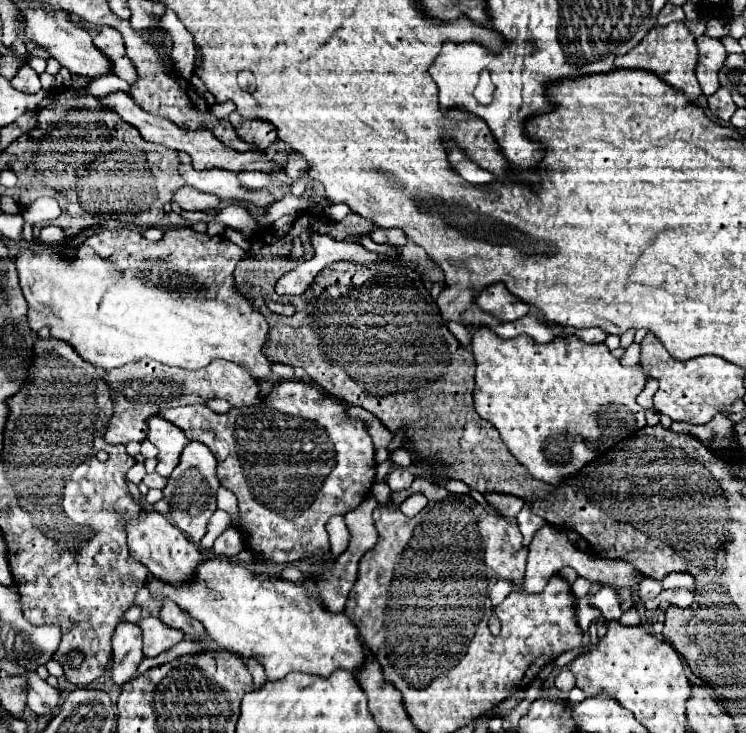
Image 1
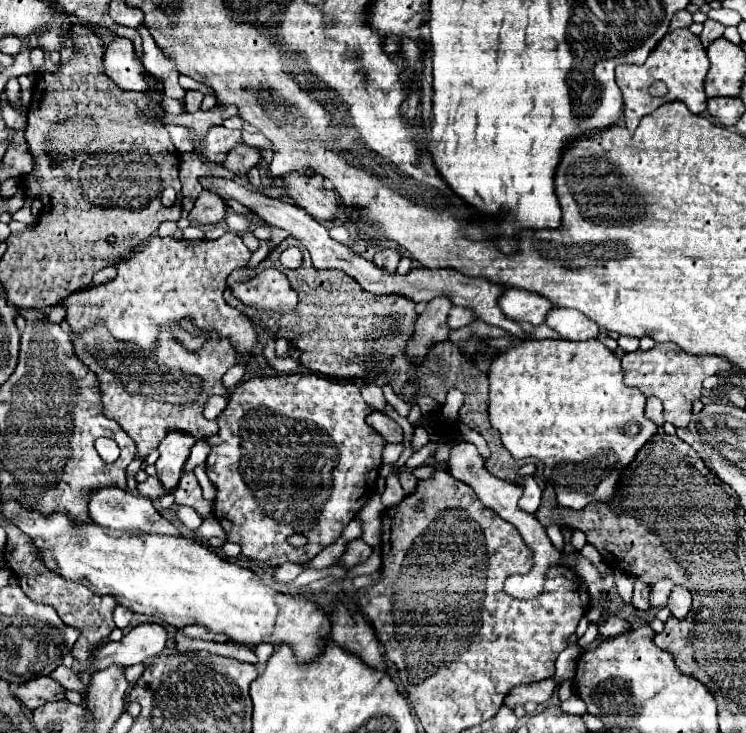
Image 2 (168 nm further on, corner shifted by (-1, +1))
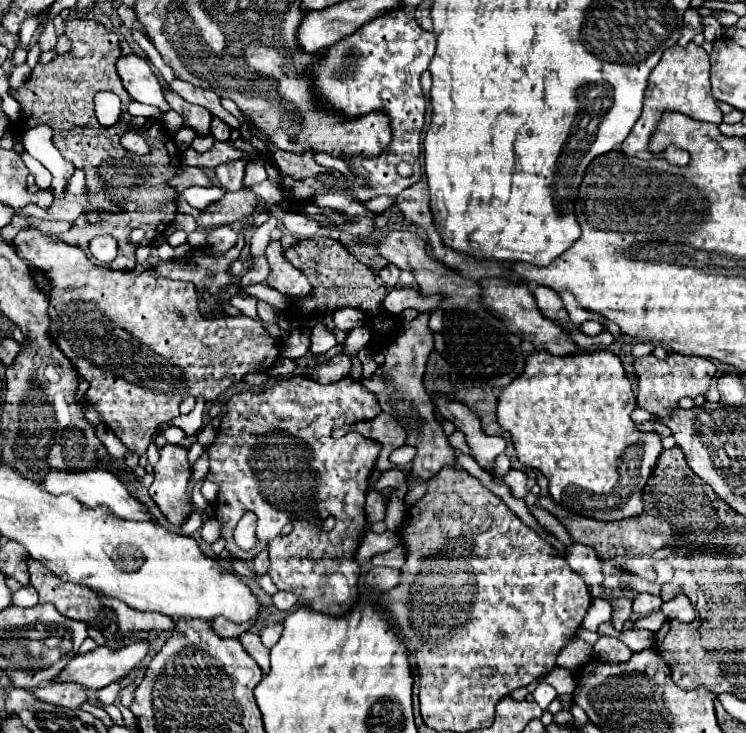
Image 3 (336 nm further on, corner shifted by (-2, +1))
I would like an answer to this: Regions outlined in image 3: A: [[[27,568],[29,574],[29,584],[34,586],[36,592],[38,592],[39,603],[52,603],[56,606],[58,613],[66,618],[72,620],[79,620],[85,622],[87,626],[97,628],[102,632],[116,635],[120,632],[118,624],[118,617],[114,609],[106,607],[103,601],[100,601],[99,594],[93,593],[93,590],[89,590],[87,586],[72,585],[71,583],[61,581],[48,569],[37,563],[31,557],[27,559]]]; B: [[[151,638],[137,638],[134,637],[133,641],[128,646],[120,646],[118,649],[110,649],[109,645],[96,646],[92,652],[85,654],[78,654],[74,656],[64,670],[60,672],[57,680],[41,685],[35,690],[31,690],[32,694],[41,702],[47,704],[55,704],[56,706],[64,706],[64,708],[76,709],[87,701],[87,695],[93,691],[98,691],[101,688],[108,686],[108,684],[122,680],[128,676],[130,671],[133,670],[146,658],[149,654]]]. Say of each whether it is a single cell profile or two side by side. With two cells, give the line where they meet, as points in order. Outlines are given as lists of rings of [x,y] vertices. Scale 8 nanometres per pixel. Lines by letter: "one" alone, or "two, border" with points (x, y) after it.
A: one
B: two, border (57, 680), (80, 683), (88, 693)

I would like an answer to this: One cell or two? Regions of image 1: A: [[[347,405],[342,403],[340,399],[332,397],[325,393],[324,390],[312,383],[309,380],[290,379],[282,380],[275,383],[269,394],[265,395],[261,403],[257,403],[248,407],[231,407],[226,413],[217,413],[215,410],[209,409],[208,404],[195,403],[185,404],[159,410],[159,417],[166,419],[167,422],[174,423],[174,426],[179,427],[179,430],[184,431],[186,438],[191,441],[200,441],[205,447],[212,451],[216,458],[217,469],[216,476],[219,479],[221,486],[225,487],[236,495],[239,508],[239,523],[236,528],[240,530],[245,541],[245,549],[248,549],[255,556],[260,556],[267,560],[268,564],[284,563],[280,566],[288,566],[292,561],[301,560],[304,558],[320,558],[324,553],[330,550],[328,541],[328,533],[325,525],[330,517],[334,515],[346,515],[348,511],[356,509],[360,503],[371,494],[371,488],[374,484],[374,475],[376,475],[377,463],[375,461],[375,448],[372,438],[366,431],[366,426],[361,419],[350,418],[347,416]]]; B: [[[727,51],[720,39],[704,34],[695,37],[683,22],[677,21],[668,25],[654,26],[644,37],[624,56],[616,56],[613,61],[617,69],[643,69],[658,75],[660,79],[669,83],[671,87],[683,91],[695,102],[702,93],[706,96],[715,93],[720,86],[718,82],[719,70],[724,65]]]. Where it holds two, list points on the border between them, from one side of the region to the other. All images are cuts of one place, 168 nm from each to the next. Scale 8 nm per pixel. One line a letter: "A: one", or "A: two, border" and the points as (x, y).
A: one
B: two, border (697, 38), (695, 40), (697, 49), (695, 74), (702, 92)

